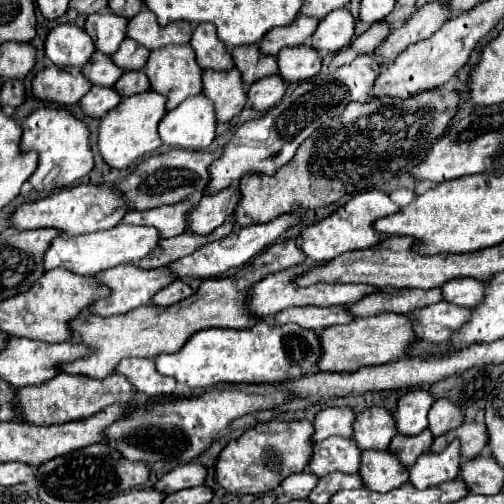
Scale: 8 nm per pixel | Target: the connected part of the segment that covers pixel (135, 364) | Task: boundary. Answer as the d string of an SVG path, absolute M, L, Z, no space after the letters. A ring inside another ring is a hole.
M126 358L118 364L116 372L124 374L144 398L170 396L176 390L176 380L156 372L154 358Z

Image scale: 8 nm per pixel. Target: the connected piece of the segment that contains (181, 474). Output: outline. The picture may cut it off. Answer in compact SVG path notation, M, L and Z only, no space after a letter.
M188 462L188 464L172 468L152 488L160 490L164 494L170 494L170 492L178 492L178 490L184 490L184 488L200 486L204 482L204 478L206 478L206 468L202 464Z

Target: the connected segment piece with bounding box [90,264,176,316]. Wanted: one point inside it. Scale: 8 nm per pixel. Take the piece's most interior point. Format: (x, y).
(132, 286)

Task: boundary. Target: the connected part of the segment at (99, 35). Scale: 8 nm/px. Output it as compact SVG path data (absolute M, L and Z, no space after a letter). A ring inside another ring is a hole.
M90 14L86 18L84 30L92 36L98 52L112 56L118 50L120 42L126 38L126 24L126 18L114 14Z

